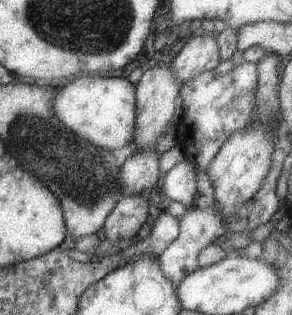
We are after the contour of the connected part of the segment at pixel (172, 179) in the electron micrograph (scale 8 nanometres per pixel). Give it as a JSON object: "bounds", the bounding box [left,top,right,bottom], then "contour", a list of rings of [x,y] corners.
{"bounds":[163,155,198,208],"contour":[[[188,155],[185,160],[181,163],[177,163],[168,173],[166,173],[166,177],[164,177],[163,184],[163,195],[166,197],[170,197],[173,201],[179,201],[183,203],[187,208],[194,208],[194,195],[196,195],[196,191],[198,191],[198,180],[196,179],[196,168],[195,165],[189,160]]]}

